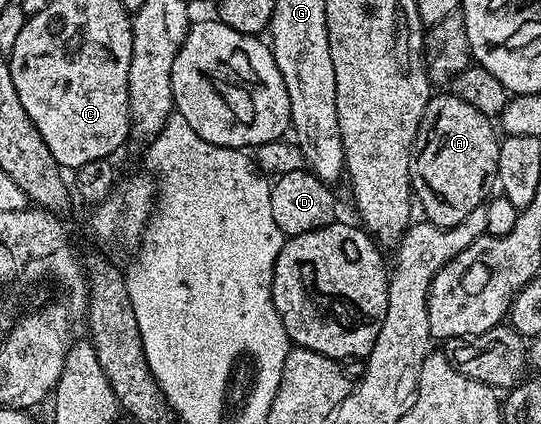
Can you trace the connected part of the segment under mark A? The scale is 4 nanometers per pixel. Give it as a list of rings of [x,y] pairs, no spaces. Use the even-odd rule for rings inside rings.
[[[450,91],[436,92],[425,107],[415,136],[415,146],[411,148],[411,188],[418,208],[419,205],[423,208],[422,216],[437,227],[448,229],[461,223],[461,219],[465,219],[469,211],[473,211],[488,200],[492,192],[491,185],[493,189],[499,176],[497,159],[501,140],[497,129],[495,134],[495,129],[491,125],[494,125],[492,118],[477,111],[477,107],[465,103],[465,99],[457,99]]]

